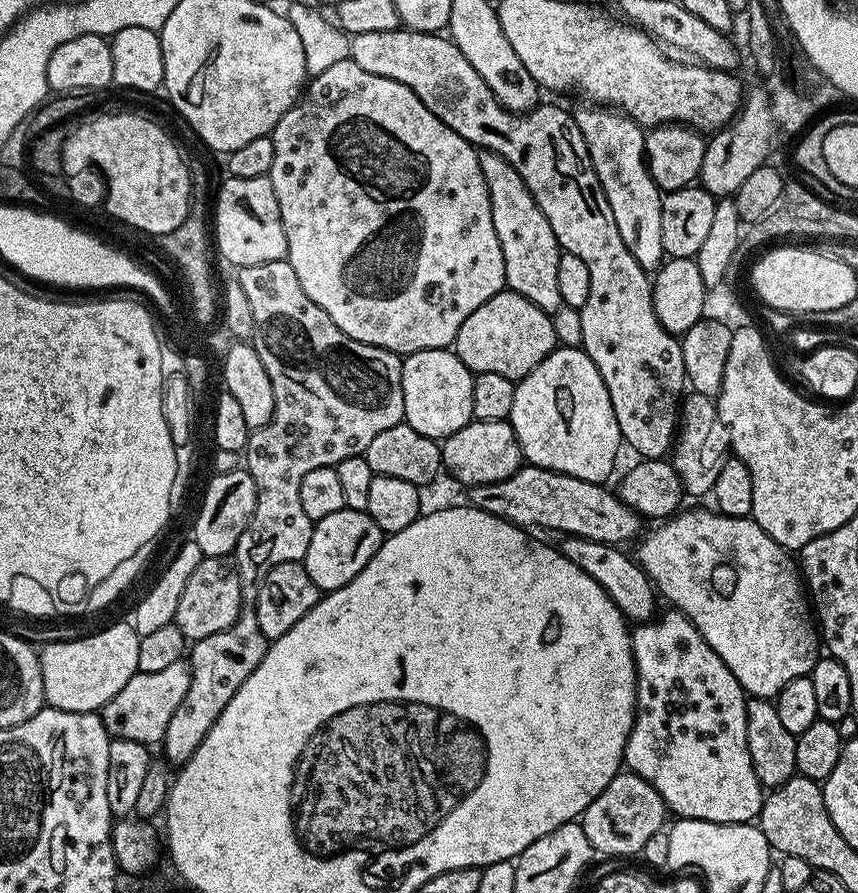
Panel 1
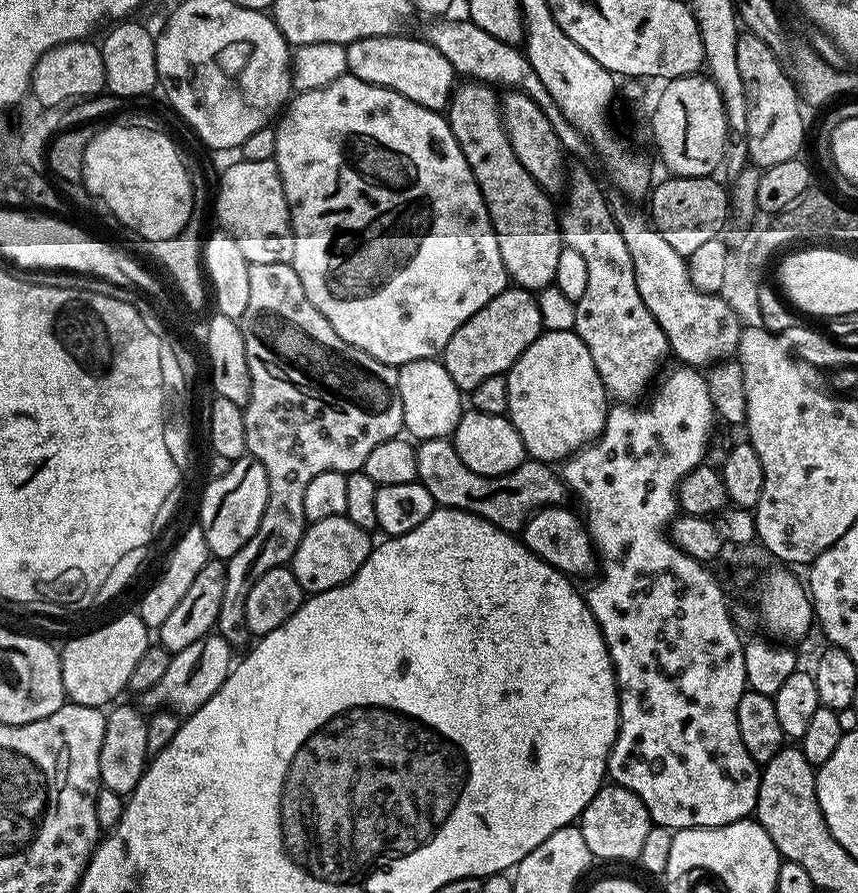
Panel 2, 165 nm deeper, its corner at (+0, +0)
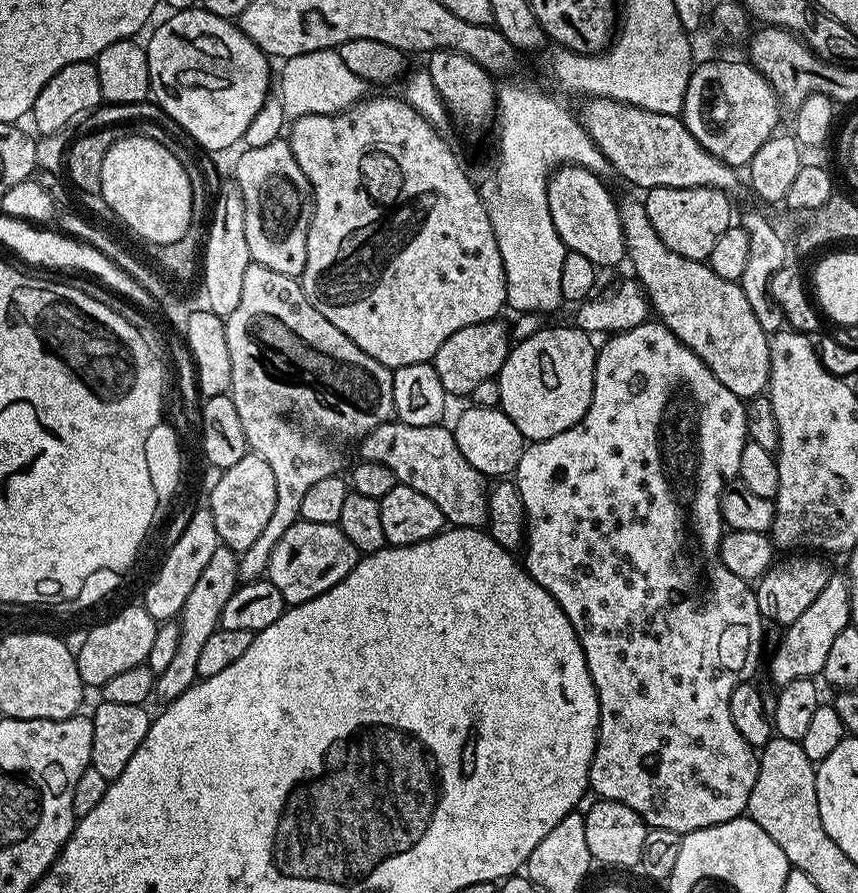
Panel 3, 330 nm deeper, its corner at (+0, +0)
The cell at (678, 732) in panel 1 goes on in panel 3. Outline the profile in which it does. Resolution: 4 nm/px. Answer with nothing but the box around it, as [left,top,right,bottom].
[514,322,766,834]

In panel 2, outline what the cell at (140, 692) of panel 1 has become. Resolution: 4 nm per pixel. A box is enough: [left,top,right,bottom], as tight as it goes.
[142,634,234,714]

